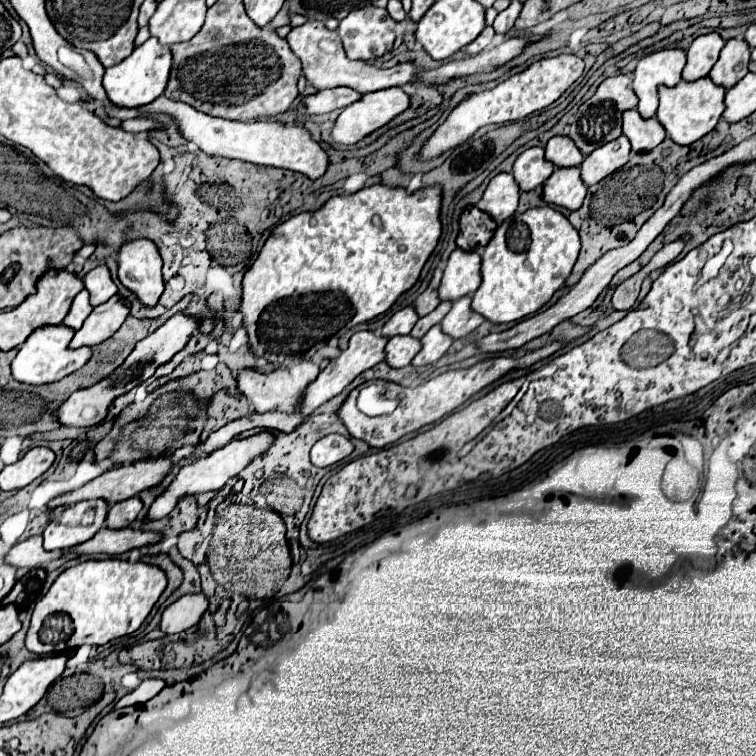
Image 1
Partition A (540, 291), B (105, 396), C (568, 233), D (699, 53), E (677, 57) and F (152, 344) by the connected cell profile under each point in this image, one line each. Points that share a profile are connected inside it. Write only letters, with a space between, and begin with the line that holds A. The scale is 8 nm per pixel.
A C
B F
D
E

